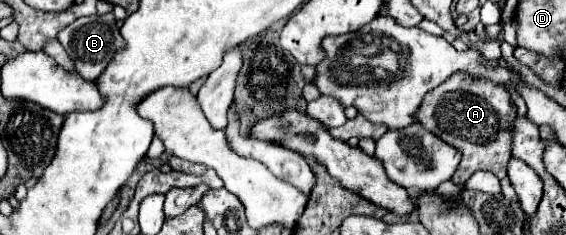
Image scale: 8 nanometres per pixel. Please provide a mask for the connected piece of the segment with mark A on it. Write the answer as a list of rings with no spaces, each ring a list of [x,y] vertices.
[[[453,73],[445,83],[425,95],[417,111],[417,119],[427,131],[461,151],[461,163],[451,179],[455,185],[463,185],[475,171],[485,169],[499,177],[503,189],[501,193],[507,199],[517,199],[507,179],[507,161],[511,157],[511,127],[515,117],[517,107],[505,87],[471,77],[469,73]]]

